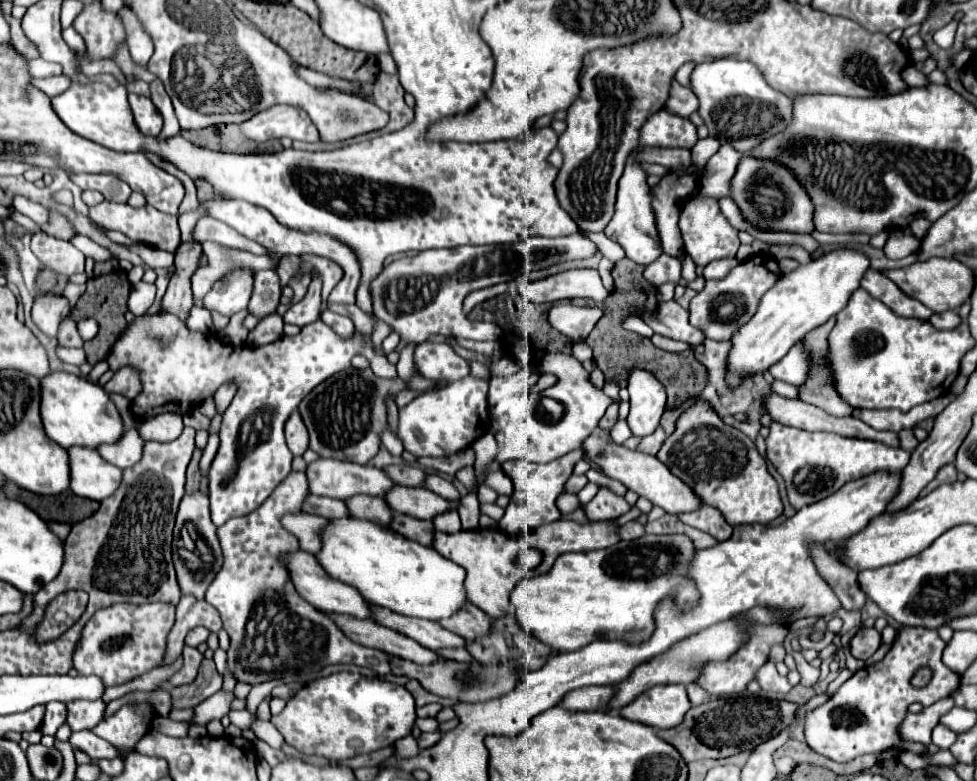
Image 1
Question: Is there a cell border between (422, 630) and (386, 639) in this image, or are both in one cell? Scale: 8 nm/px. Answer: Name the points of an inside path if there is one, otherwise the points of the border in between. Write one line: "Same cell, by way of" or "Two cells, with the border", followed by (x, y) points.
Two cells, with the border (373, 620), (381, 626), (396, 630), (406, 637), (416, 640), (419, 644), (436, 651)

